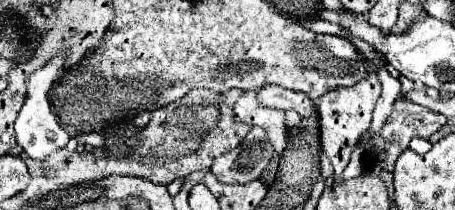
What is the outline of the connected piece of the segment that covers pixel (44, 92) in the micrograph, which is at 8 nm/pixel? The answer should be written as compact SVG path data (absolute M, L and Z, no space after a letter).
M56 56L52 58L44 68L36 70L30 78L28 78L28 94L26 94L26 100L24 100L24 106L16 118L16 142L18 146L34 160L44 160L48 154L64 148L70 140L70 134L58 124L58 120L54 118L52 110L50 110L50 104L48 104L48 90L52 88L54 80L62 76L64 68L64 56Z

